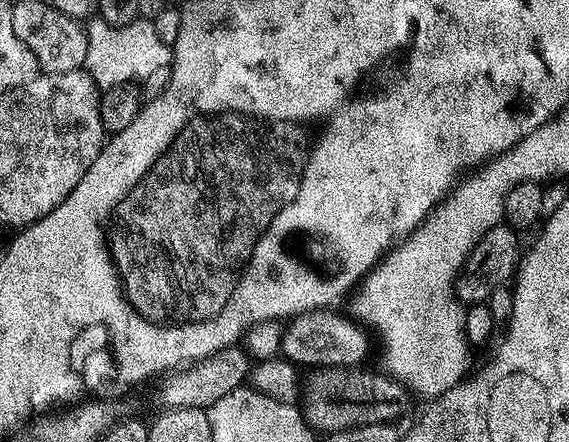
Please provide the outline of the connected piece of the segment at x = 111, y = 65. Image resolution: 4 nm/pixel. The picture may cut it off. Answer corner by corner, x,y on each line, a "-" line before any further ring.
92,17
87,20
86,34
88,44
84,67
88,76
96,82
97,88
136,85
139,79
148,79
151,75
158,74
160,70
163,72
169,66
169,44
164,43
162,37
158,37
155,22
143,17
121,27
110,25
105,19

